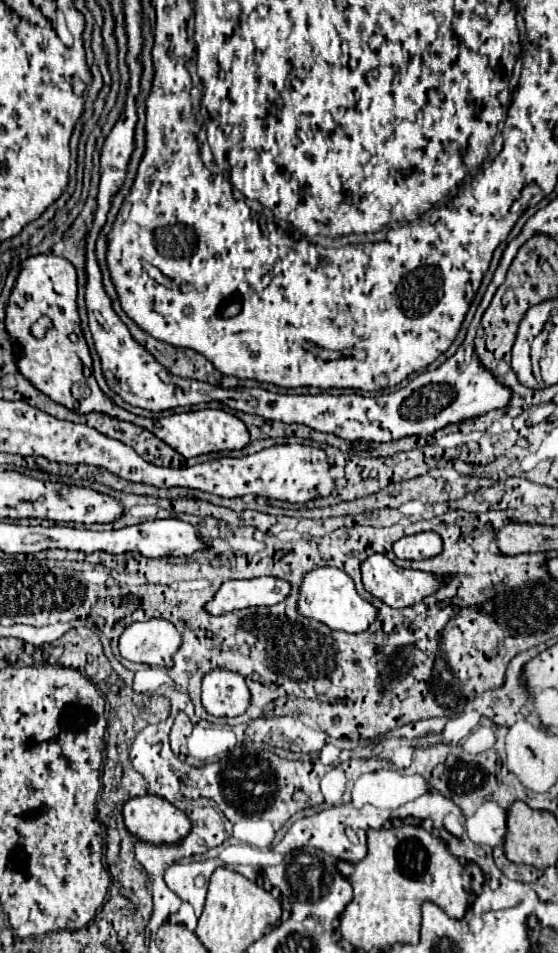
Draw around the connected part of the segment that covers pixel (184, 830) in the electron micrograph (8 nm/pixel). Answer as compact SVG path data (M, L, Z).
M156 795L132 797L122 809L126 829L150 845L172 845L190 833L190 819Z

